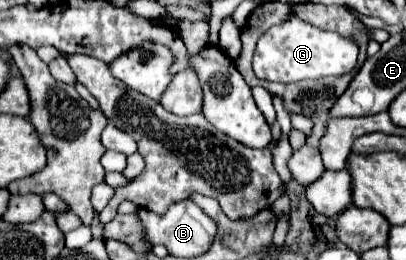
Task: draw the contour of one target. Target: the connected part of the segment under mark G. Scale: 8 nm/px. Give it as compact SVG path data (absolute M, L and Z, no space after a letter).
M296 17L271 27L254 51L254 73L258 79L294 83L300 79L320 79L326 75L344 75L356 67L358 45L336 32L324 31Z

